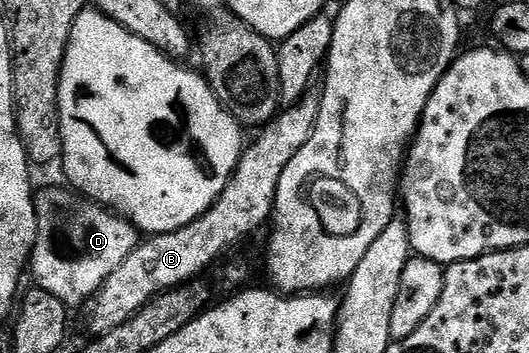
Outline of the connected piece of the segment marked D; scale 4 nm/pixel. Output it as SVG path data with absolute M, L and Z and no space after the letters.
M46 187L37 192L34 208L38 214L38 236L30 251L29 274L34 274L34 283L43 287L52 297L60 297L67 309L85 308L90 298L98 292L100 285L112 277L112 269L137 249L140 232L128 219L95 203L73 190L62 187Z

